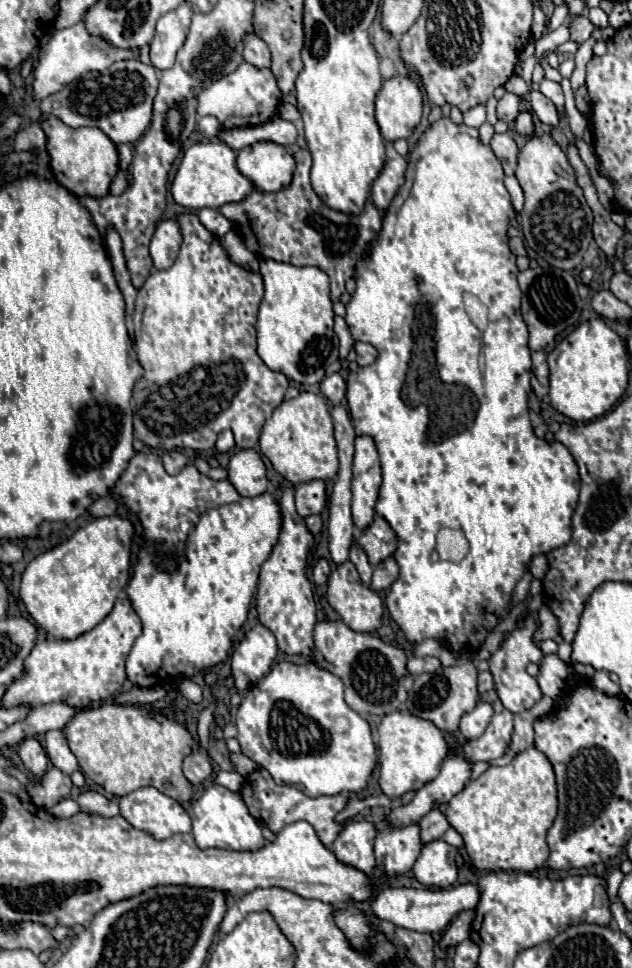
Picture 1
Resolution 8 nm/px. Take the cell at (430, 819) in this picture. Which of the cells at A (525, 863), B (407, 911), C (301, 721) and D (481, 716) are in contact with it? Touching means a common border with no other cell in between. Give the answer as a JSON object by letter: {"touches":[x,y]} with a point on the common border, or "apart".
{"A":{"touches":[447,819]},"B":"apart","C":"apart","D":"apart"}

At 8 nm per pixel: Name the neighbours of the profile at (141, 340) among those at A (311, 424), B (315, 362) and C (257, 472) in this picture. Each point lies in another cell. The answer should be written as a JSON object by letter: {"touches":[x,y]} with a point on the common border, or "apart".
{"A":{"touches":[264,423]},"B":{"touches":[256,335]},"C":{"touches":[249,448]}}

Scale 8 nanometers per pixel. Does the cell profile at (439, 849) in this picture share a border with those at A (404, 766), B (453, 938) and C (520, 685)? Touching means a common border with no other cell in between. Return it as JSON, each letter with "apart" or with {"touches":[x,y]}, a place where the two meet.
{"A":"apart","B":"apart","C":"apart"}

